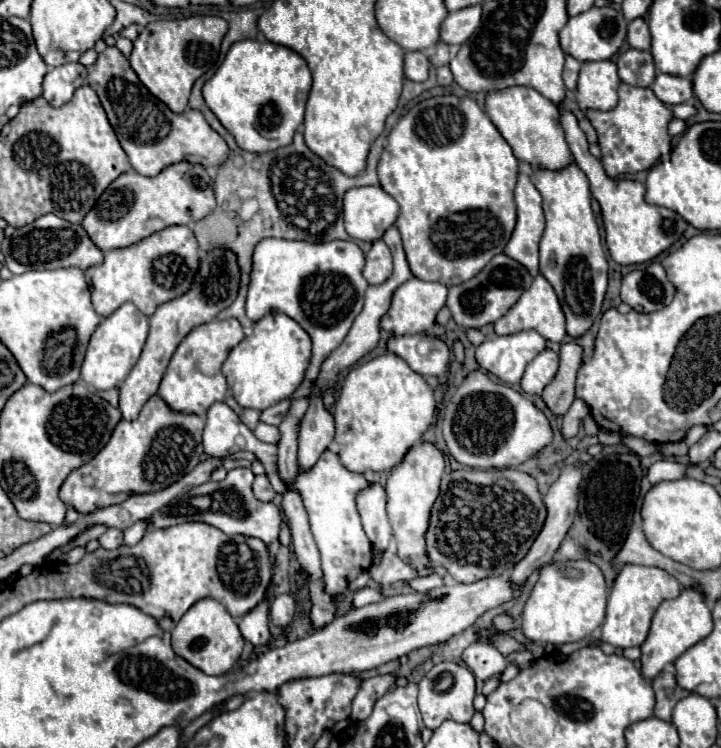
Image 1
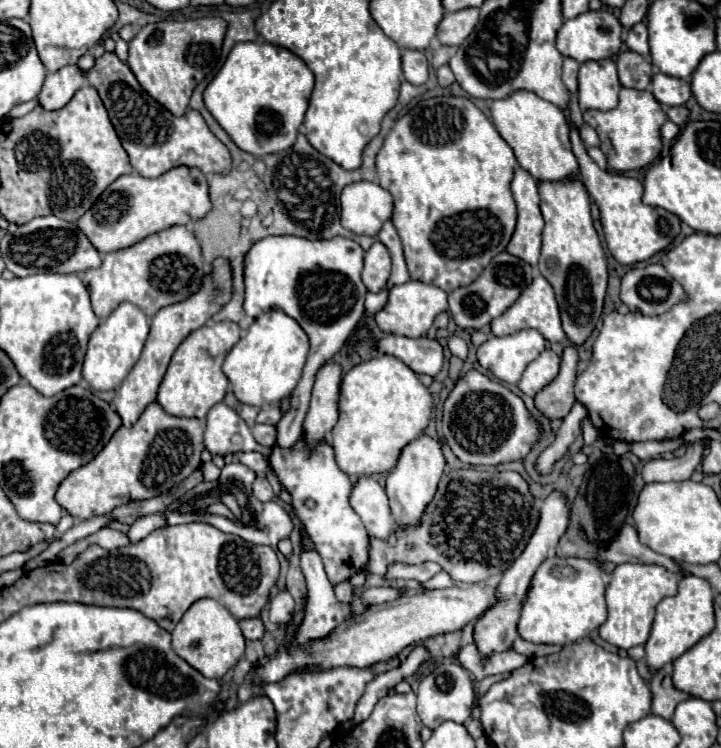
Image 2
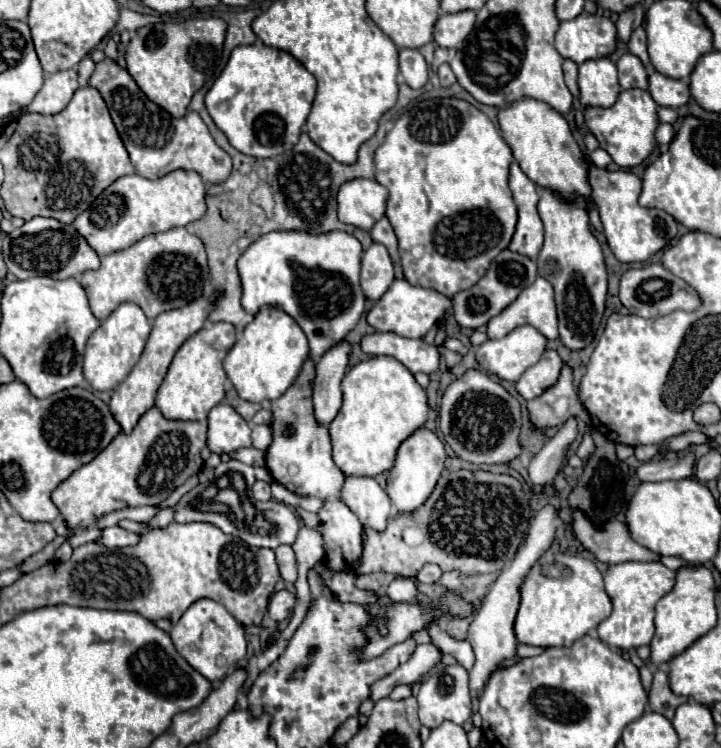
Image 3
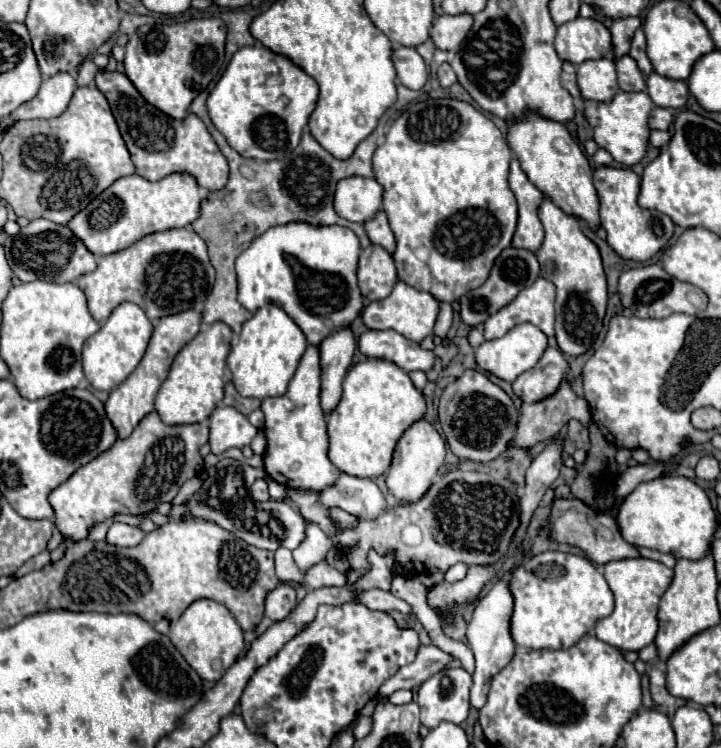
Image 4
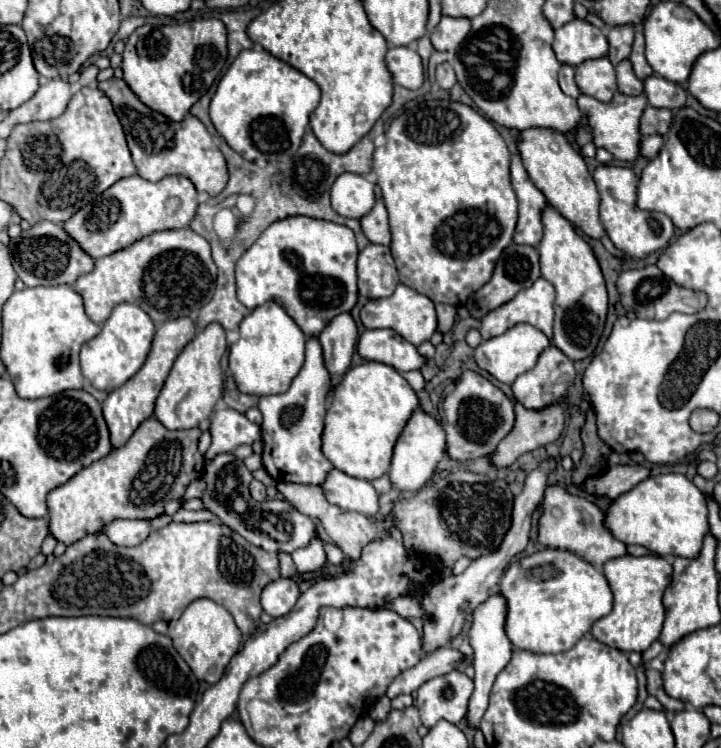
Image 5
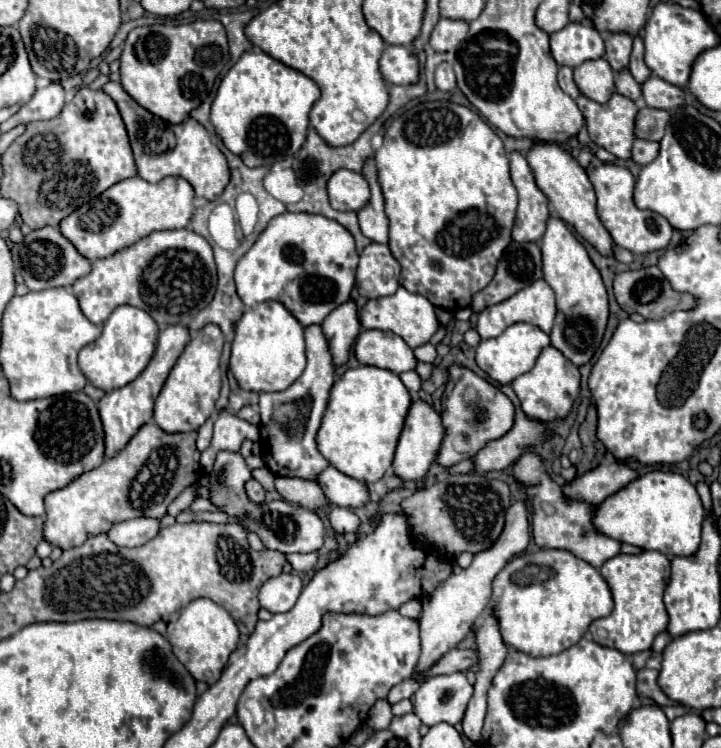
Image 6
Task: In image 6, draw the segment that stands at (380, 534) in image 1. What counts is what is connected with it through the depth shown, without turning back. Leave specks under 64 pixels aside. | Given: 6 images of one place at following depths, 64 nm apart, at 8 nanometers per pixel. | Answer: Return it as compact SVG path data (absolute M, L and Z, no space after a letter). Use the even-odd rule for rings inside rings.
M328 466L318 480L318 486L326 494L328 502L342 506L342 508L362 508L370 502L370 490L364 482L354 480L342 472L338 472L334 466Z

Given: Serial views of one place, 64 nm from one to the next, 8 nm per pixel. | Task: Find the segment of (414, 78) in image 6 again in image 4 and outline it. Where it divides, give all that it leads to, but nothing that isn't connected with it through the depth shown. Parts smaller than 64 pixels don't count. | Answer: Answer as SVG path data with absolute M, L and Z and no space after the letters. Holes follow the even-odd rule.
M396 48L394 50L394 66L400 82L410 90L420 90L426 84L426 64L416 48Z

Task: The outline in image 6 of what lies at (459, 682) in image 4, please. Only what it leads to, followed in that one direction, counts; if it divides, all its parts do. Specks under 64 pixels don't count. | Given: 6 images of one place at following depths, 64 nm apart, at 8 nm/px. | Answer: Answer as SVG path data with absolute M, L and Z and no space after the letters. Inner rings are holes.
M464 672L434 676L416 690L414 712L426 726L434 726L438 722L454 726L462 722L470 698L472 684L466 680Z

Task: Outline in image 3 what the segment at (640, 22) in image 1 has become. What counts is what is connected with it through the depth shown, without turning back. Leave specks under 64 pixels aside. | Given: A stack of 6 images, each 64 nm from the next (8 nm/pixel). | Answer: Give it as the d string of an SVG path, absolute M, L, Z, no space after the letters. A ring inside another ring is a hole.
M638 26L638 28L632 32L632 36L630 36L630 40L628 40L628 48L630 48L630 52L632 52L634 56L638 56L646 66L650 64L650 60L648 60L648 50L646 50L646 32L644 32L644 26Z

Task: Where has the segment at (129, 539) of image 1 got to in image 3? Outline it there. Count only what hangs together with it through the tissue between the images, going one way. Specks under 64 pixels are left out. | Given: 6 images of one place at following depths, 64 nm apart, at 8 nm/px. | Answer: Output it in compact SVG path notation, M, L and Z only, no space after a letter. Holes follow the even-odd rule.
M164 508L164 510L160 510L154 518L150 518L150 520L146 522L146 530L164 528L164 526L168 526L170 522L172 522L172 508Z

